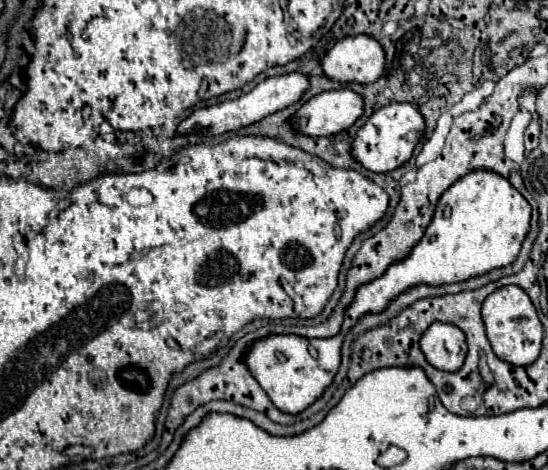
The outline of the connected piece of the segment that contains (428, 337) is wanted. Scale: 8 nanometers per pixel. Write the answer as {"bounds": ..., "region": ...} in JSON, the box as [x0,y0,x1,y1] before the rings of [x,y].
{"bounds":[419,323,467,371],"region":[[[431,323],[419,345],[427,363],[441,371],[459,371],[467,355],[465,333],[457,329],[455,335],[453,323]]]}

